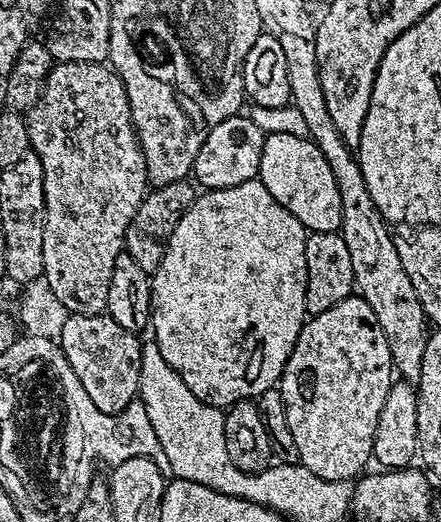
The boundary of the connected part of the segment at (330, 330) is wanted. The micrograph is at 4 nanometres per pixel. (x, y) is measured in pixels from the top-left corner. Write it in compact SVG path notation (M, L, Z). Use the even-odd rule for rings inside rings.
M350 297L339 301L339 305L331 305L327 313L312 316L302 327L279 380L285 402L285 423L301 466L331 481L356 480L366 470L365 462L370 462L376 422L394 382L395 368L387 337L383 337L375 309L371 309L365 299ZM337 391L361 391L361 395L369 395L369 403L361 407L361 451L317 451L321 439L329 443L329 435L337 435L337 423L329 423L329 419L337 419L337 415L329 415L329 411L353 411L353 403L345 407ZM309 447L313 447L313 451L309 451Z

